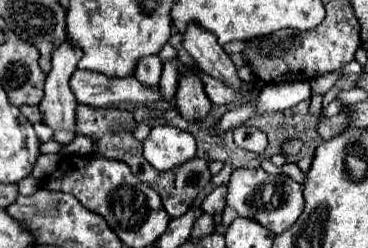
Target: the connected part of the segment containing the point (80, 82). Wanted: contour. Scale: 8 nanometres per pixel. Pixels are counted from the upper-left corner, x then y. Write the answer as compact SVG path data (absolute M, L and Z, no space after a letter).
M75 70L71 76L71 90L79 104L87 106L115 106L117 102L159 102L159 88L145 88L137 78L107 78L95 72Z

